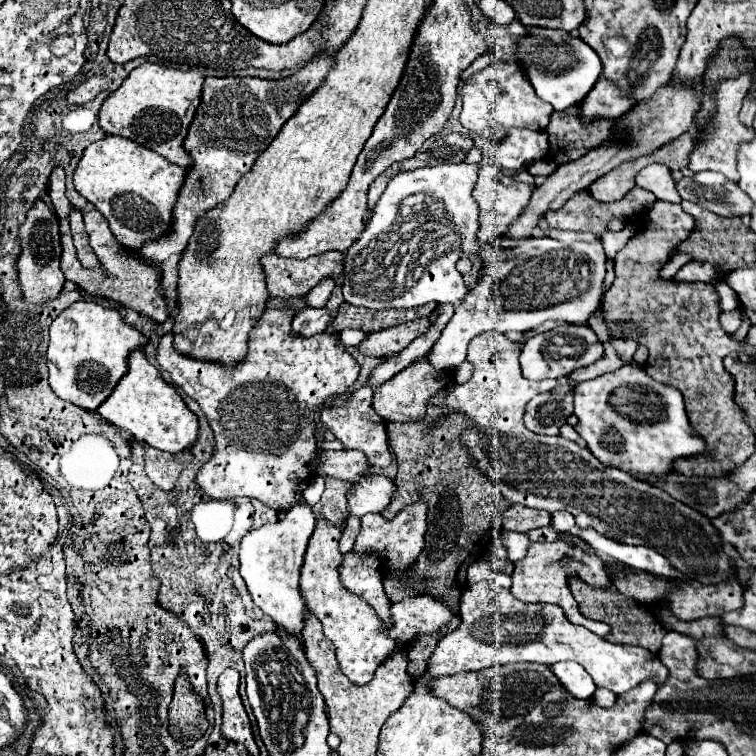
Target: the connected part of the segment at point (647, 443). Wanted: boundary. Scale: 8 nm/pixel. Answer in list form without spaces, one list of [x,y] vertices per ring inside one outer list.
[[[622,366],[594,380],[580,382],[574,390],[574,414],[580,420],[576,430],[586,440],[588,450],[606,466],[620,468],[638,480],[664,474],[672,470],[676,458],[694,456],[704,450],[704,440],[688,424],[682,394],[672,386],[654,382],[640,366]]]

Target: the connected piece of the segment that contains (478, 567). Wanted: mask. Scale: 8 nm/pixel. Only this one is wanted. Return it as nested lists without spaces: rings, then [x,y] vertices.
[[[478,560],[474,562],[472,566],[468,566],[468,574],[466,574],[466,582],[468,584],[474,584],[474,582],[480,582],[480,580],[494,580],[498,582],[500,586],[506,586],[510,588],[510,578],[500,574],[498,570],[494,570],[490,564],[486,564],[484,560]]]

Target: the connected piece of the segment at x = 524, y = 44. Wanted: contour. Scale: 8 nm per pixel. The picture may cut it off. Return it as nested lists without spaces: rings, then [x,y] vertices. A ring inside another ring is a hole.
[[[528,26],[524,36],[512,36],[512,40],[516,42],[514,60],[522,66],[536,94],[550,102],[554,110],[566,110],[568,106],[582,102],[602,74],[602,62],[596,50],[592,50],[580,36],[572,36],[566,30]]]

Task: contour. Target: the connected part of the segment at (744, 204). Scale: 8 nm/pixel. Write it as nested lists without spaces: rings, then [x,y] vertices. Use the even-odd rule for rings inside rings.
[[[716,172],[684,176],[680,182],[676,182],[676,190],[682,200],[696,202],[718,216],[742,216],[750,214],[752,208],[752,200],[734,182]]]

